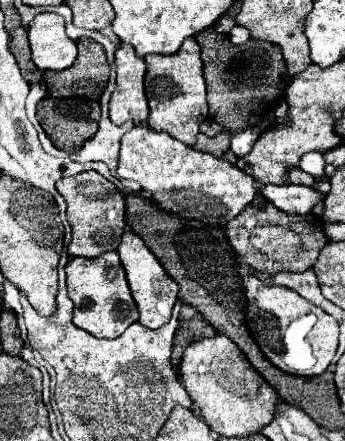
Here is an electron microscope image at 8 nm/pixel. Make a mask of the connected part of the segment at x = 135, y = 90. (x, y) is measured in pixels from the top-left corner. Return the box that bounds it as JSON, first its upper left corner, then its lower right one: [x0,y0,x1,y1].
[110,45,148,125]

